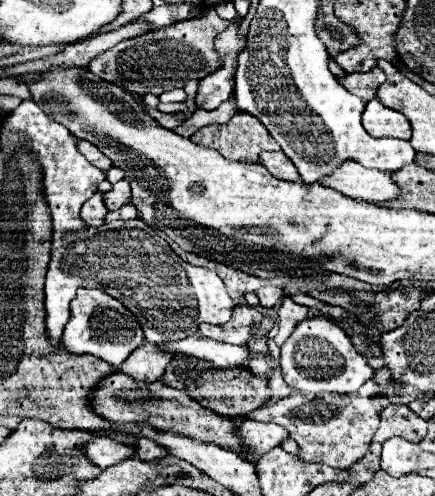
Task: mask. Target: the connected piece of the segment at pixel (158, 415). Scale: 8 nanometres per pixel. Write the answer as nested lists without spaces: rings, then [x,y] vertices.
[[[112,372],[110,376],[100,380],[100,386],[90,394],[90,406],[92,410],[110,422],[148,422],[164,432],[174,434],[190,434],[190,438],[200,438],[202,442],[216,442],[218,446],[224,446],[228,450],[238,450],[240,456],[250,458],[244,448],[240,446],[236,432],[236,426],[232,420],[222,418],[214,414],[212,410],[206,410],[196,400],[188,398],[182,390],[164,386],[162,382],[136,382],[128,374]]]

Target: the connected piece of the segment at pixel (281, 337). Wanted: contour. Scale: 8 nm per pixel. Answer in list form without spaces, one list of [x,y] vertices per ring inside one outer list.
[[[284,298],[282,304],[280,304],[280,308],[278,308],[278,320],[280,320],[280,324],[278,324],[278,334],[276,334],[274,342],[278,346],[282,346],[282,342],[292,334],[294,324],[298,320],[306,318],[308,314],[310,314],[310,310],[306,306],[298,306],[290,298]]]

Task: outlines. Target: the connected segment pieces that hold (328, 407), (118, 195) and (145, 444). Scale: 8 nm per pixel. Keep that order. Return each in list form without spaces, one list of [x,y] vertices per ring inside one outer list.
[[[372,380],[350,394],[304,394],[294,390],[290,396],[272,406],[262,406],[248,412],[244,418],[260,422],[276,422],[284,426],[300,446],[298,458],[302,462],[322,462],[332,468],[350,468],[370,448],[372,436],[378,430],[380,412],[390,404],[382,388]]]
[[[120,180],[114,184],[114,188],[110,192],[104,194],[104,204],[106,208],[112,212],[112,210],[118,210],[120,206],[128,204],[130,202],[130,182],[128,180]]]
[[[138,438],[136,442],[136,456],[140,460],[156,460],[162,456],[168,456],[168,452],[162,446],[156,446],[156,442],[150,442],[150,438]]]

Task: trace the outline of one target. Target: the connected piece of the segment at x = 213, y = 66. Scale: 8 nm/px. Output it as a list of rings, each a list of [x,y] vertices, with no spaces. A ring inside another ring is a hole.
[[[210,10],[204,18],[182,20],[166,28],[146,32],[142,36],[122,40],[114,48],[100,54],[100,58],[94,58],[88,70],[98,78],[124,88],[130,94],[160,96],[162,92],[184,88],[192,78],[202,80],[222,66],[222,60],[214,48],[214,38],[228,26],[228,20],[222,20],[218,14],[214,14],[214,10]]]

